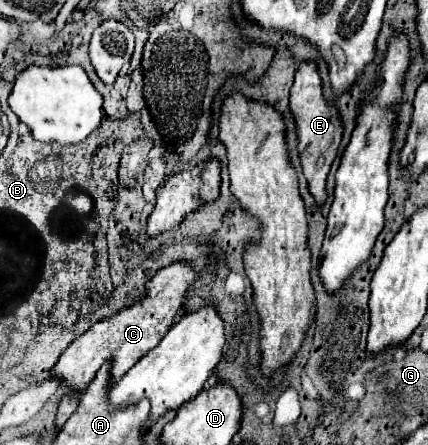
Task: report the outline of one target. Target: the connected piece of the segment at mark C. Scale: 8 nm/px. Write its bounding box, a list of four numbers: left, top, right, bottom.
[52,262,196,392]

